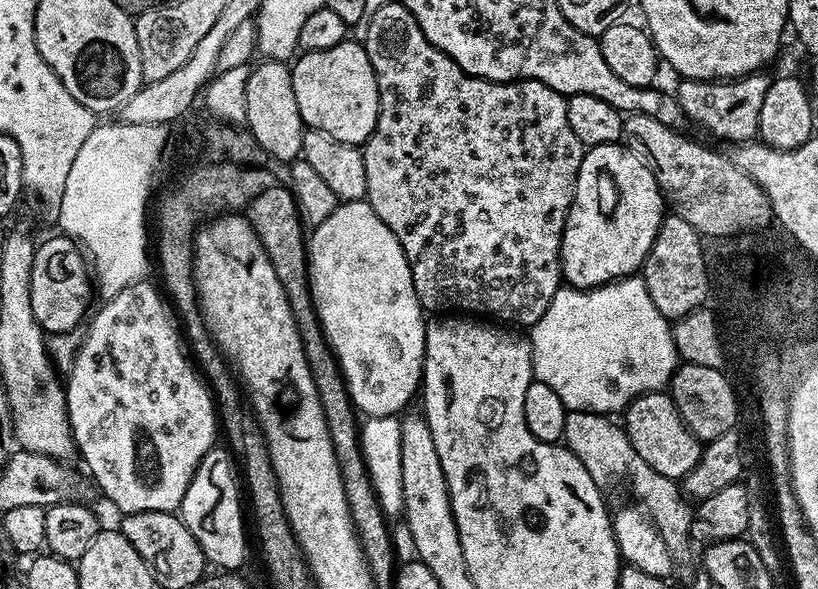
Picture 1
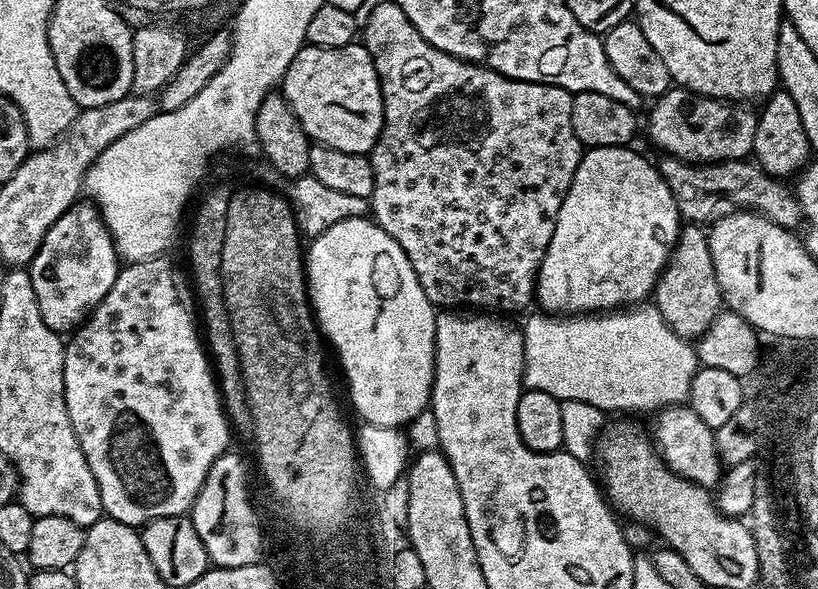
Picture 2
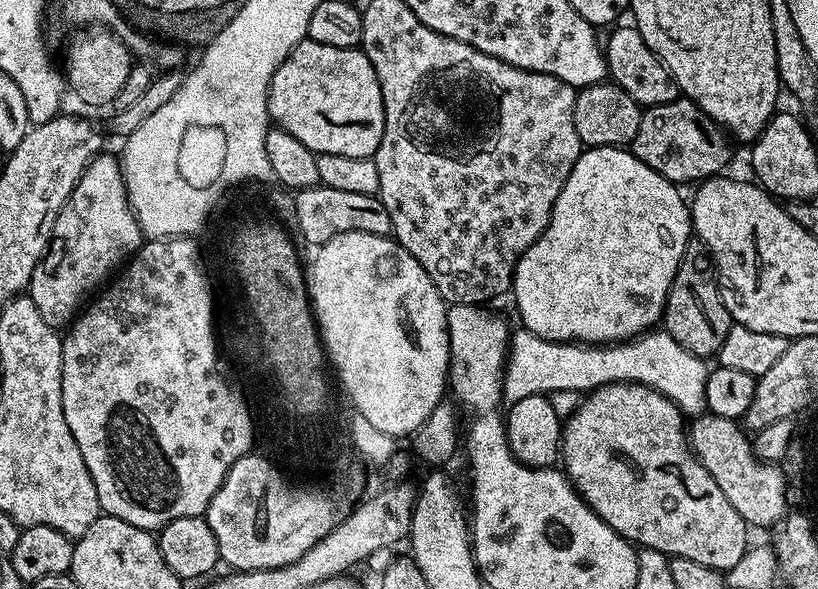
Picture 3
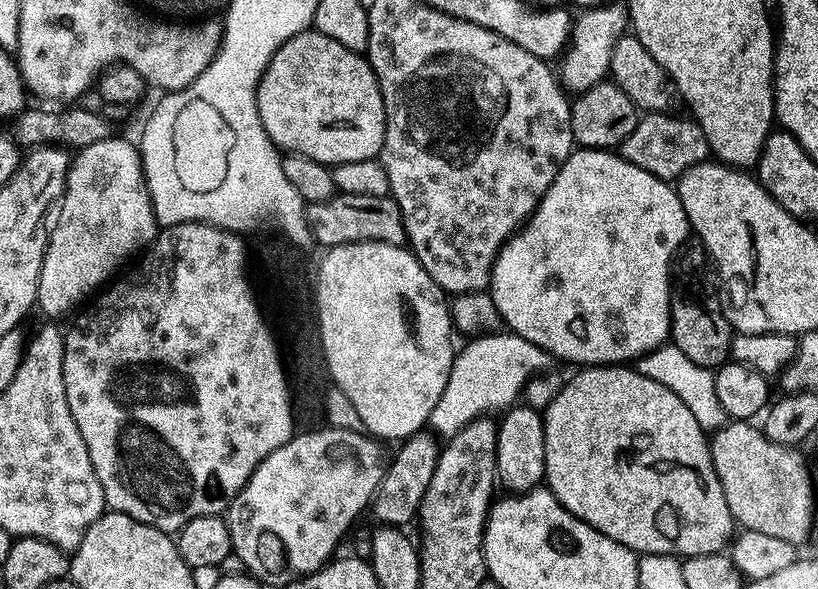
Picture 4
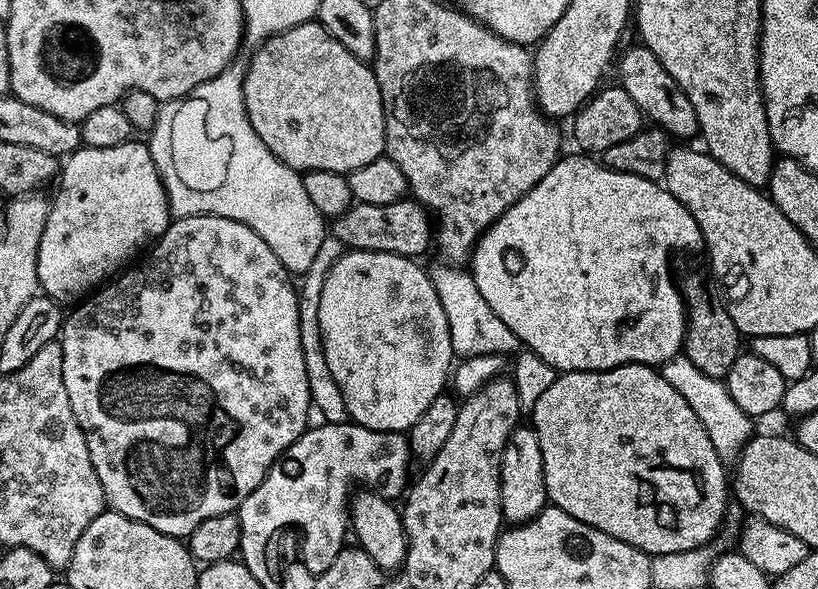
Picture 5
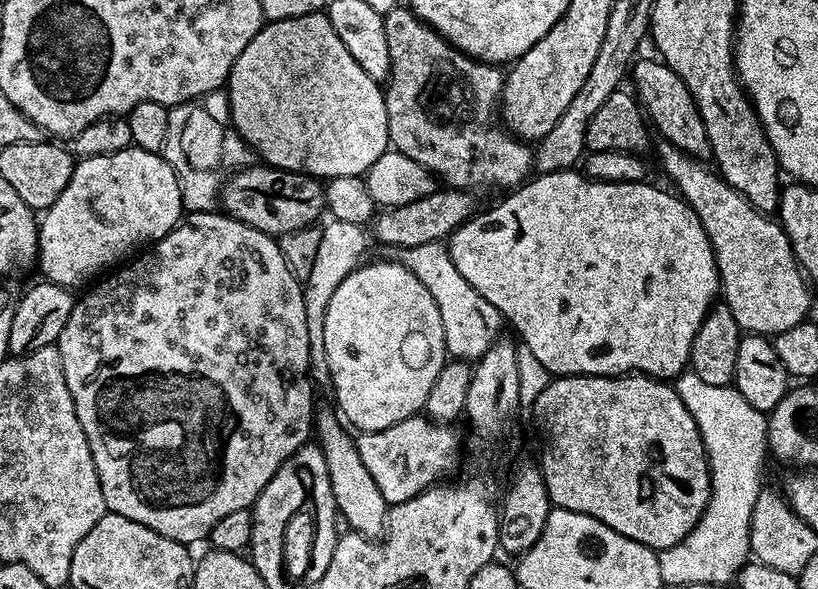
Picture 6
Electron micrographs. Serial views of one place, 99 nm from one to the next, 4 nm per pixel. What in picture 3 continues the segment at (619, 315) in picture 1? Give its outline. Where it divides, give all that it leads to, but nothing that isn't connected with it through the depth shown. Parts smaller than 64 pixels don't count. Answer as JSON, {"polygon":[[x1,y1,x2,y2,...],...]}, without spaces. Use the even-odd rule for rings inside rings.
{"polygon":[[520,326,511,333,508,358,504,365,503,399,509,405,527,396,539,396,558,390,574,390,587,394,607,384,641,384,658,390,679,406,685,417,705,415,706,382,709,365,701,357,690,354,663,330,649,330,635,340,619,344,593,346,575,342,557,342,535,336]]}

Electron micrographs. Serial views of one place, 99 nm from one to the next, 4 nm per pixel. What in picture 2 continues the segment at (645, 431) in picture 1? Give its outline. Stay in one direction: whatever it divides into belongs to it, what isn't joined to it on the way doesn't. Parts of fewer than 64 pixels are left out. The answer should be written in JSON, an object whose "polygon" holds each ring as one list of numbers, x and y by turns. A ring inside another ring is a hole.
{"polygon":[[690,406,661,409,655,415,654,430,651,429,653,445,670,471,694,482,700,488,715,489,722,479,722,463,716,448,714,429,706,426]]}

